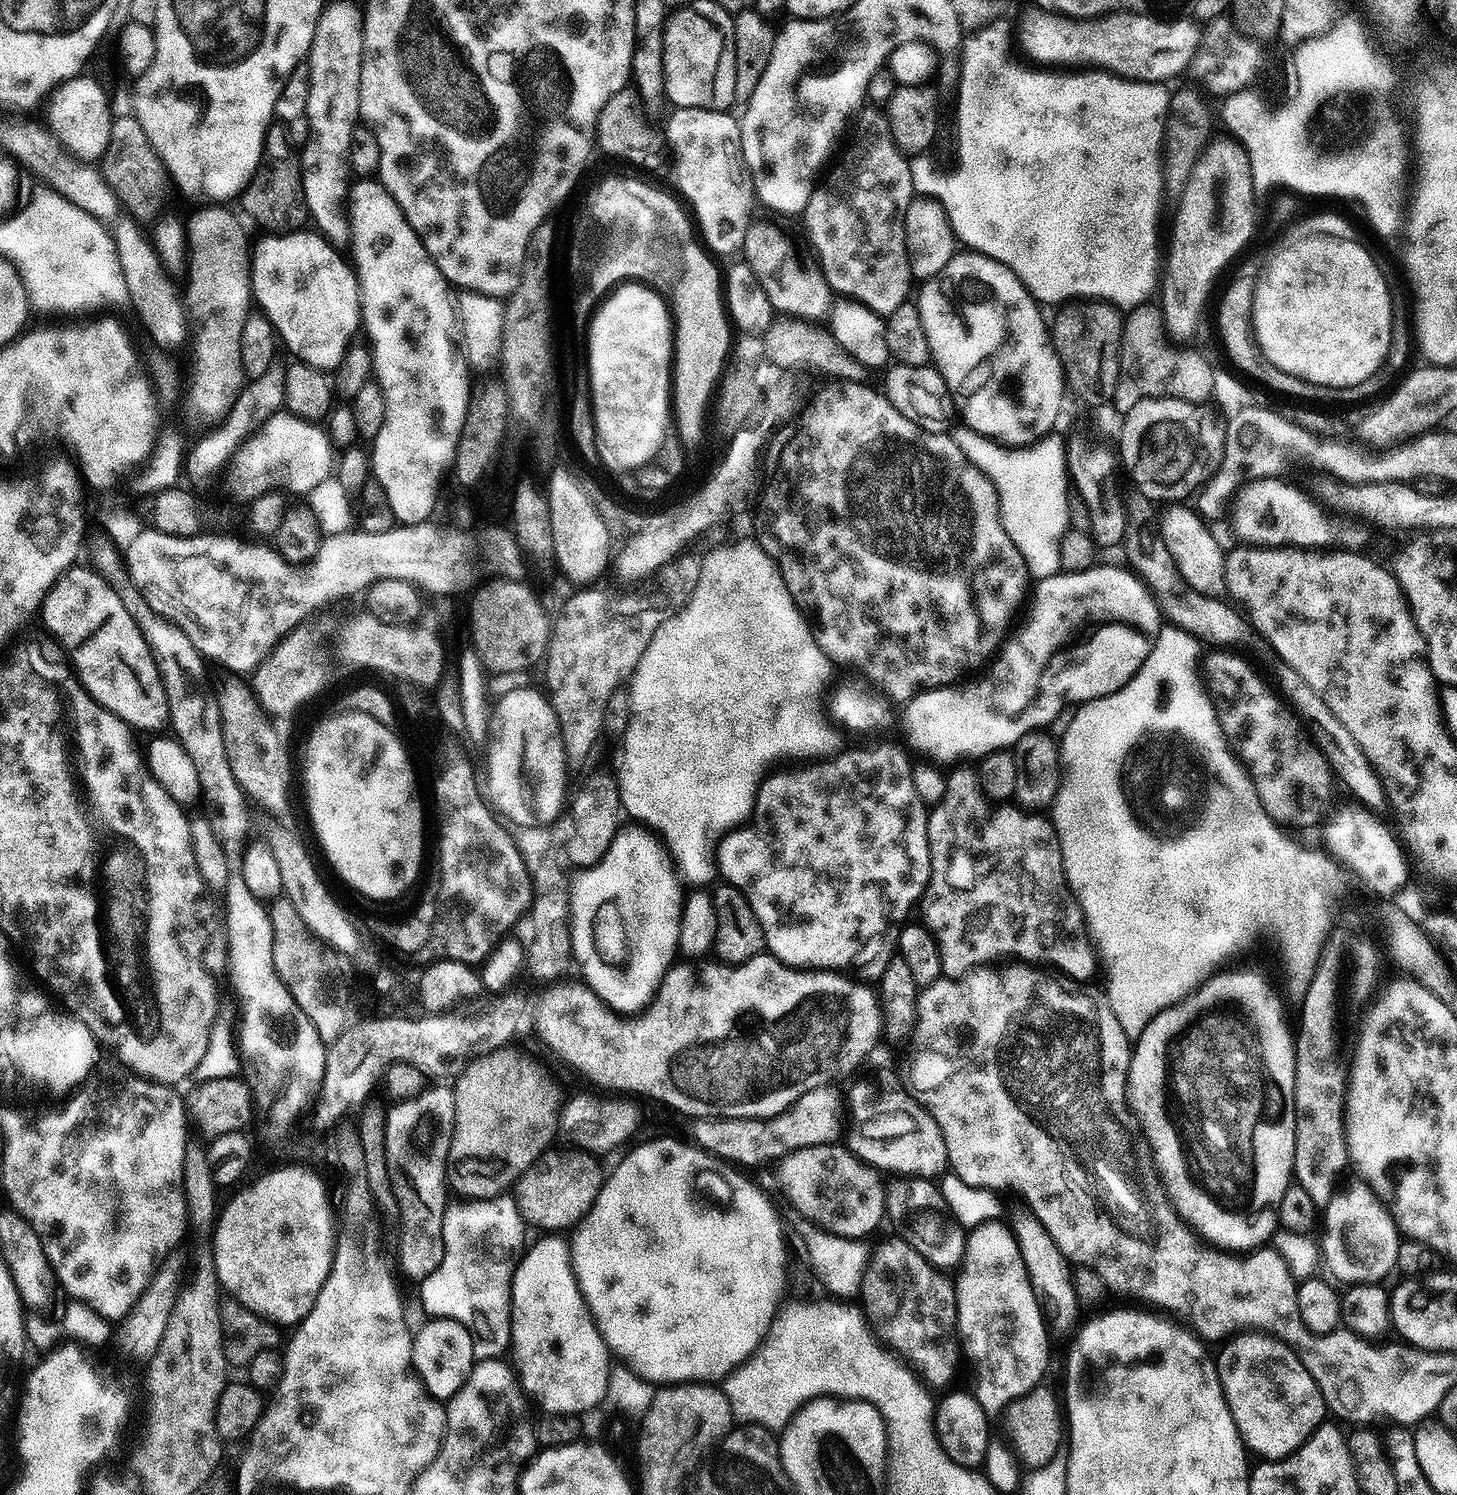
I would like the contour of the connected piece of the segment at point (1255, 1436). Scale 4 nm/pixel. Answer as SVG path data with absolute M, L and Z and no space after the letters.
M1245 1330L1223 1341L1220 1356L1215 1357L1216 1372L1228 1403L1234 1426L1249 1453L1257 1452L1264 1460L1281 1460L1298 1450L1310 1439L1319 1424L1325 1423L1324 1399L1314 1378L1301 1366L1295 1352L1271 1334L1259 1330Z

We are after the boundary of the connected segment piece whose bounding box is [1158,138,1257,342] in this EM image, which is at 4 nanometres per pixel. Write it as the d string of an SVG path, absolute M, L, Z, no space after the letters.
M1213 139L1200 153L1184 193L1178 198L1180 209L1172 224L1172 241L1166 244L1166 259L1158 284L1158 307L1164 313L1169 335L1178 342L1191 341L1188 339L1200 324L1212 283L1247 246L1256 222L1257 193L1252 186L1248 155L1239 140L1227 139Z

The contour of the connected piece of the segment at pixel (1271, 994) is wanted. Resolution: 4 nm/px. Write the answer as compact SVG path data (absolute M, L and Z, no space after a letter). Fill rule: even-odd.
M1220 970L1208 977L1192 995L1187 996L1185 1000L1179 1000L1176 1004L1171 1004L1166 1010L1162 1010L1142 1030L1140 1036L1135 1037L1132 1050L1132 1061L1128 1067L1128 1109L1140 1123L1140 1130L1148 1142L1148 1149L1152 1152L1152 1163L1156 1165L1156 1172L1160 1176L1160 1182L1164 1186L1164 1192L1172 1204L1173 1210L1180 1215L1180 1219L1200 1237L1201 1240L1221 1249L1227 1250L1233 1254L1247 1254L1261 1246L1267 1245L1272 1239L1272 1235L1278 1230L1278 1209L1282 1202L1282 1194L1286 1194L1289 1184L1293 1183L1294 1173L1294 1130L1296 1129L1296 1107L1294 1106L1294 1066L1296 1065L1296 1042L1293 1029L1288 1029L1288 1020L1284 1017L1284 1008L1280 1005L1280 1000L1276 997L1276 992L1259 976L1256 972L1228 972L1229 970ZM1252 1000L1256 1003L1256 1032L1248 1023L1252 1020Z

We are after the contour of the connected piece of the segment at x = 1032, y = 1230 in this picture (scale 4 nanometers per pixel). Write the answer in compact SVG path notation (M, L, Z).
M1019 1207L1012 1212L1010 1227L1018 1242L1018 1250L1022 1254L1022 1262L1028 1271L1032 1289L1035 1290L1042 1305L1051 1335L1071 1337L1077 1331L1078 1321L1082 1316L1082 1309L1076 1302L1076 1288L1072 1284L1073 1269L1062 1254L1062 1250L1058 1250L1054 1238L1046 1234L1046 1226L1042 1226L1042 1222L1038 1222L1036 1215L1028 1211L1027 1207Z

